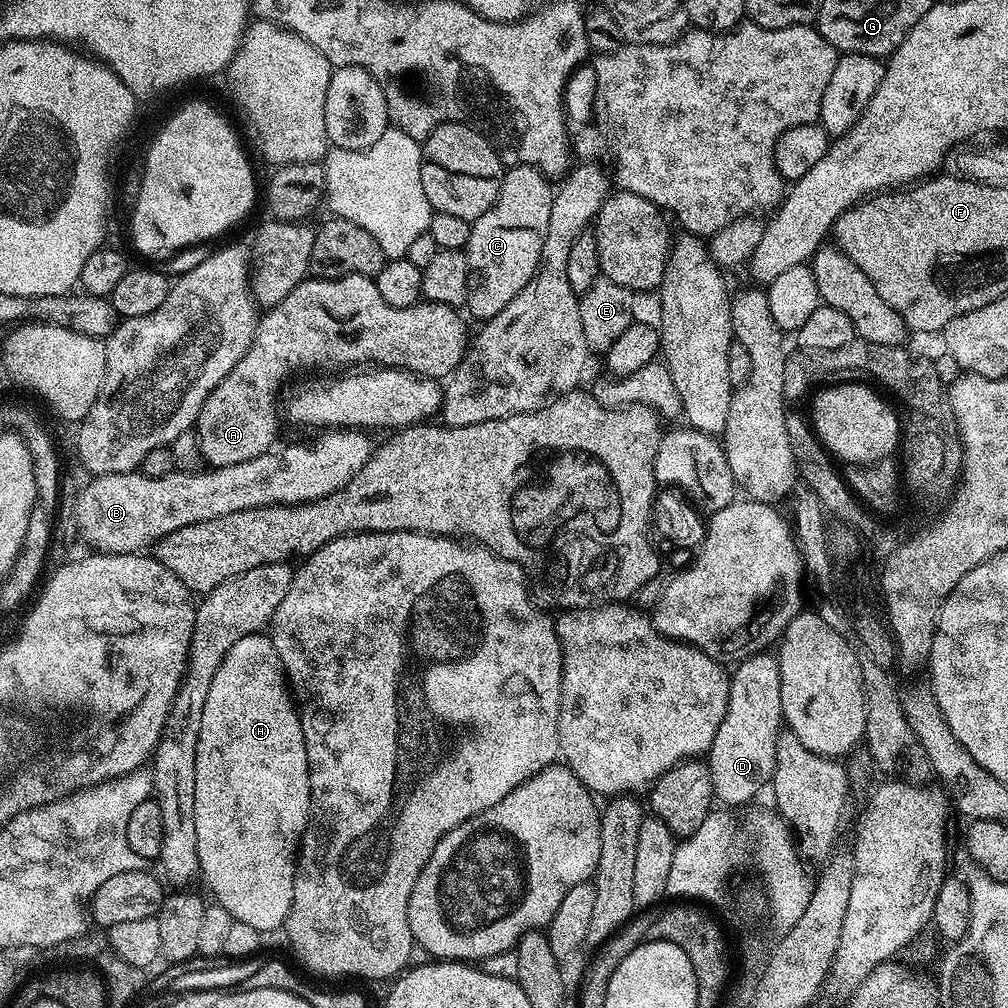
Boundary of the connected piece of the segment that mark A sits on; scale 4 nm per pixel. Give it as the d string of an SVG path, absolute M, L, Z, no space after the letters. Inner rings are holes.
M339 276L333 280L322 280L319 278L309 278L303 280L298 286L294 286L294 290L290 290L290 294L286 294L286 298L282 298L282 302L271 305L267 309L268 312L259 317L256 325L256 333L252 339L252 344L246 350L246 354L236 363L234 370L230 370L230 374L226 374L226 378L222 378L222 382L218 382L218 386L214 386L214 390L206 398L206 402L202 406L202 410L198 414L194 425L194 435L198 445L199 455L204 456L205 465L213 468L221 468L222 466L238 466L238 462L250 462L250 458L258 458L262 454L266 454L273 447L272 444L276 440L276 395L280 392L280 383L284 380L284 375L291 370L295 364L308 364L311 360L321 360L324 364L344 364L347 360L368 360L364 362L375 362L377 365L385 368L407 368L409 372L414 372L418 376L426 376L429 378L451 377L452 372L464 360L464 354L468 351L470 344L470 332L464 326L464 320L459 315L457 309L450 308L445 304L429 304L421 302L414 306L406 306L399 308L398 306L390 306L390 302L386 302L382 298L382 294L378 294L378 286L375 279L371 276Z

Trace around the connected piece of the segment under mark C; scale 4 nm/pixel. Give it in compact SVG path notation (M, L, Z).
M517 164L504 173L504 181L496 199L496 205L482 218L471 221L468 253L469 308L480 322L494 318L518 294L522 286L534 278L542 254L542 242L546 242L546 226L550 223L550 206L554 188L549 177L529 164Z

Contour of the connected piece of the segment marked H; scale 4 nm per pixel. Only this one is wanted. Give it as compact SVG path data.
M257 634L242 638L242 642L234 642L230 650L222 658L222 666L214 674L210 682L210 691L206 693L206 706L202 706L202 726L198 730L198 750L194 762L194 827L198 833L199 875L204 876L208 888L212 891L211 899L220 904L232 915L233 920L246 922L246 926L254 926L262 934L272 932L283 925L290 914L290 906L294 902L294 878L296 877L296 861L302 834L308 828L308 817L312 810L310 798L310 778L308 777L308 759L306 758L306 742L302 734L302 722L298 705L290 691L288 677L278 658L278 650L274 650L271 635Z

